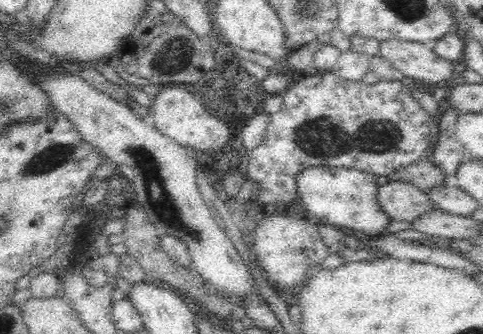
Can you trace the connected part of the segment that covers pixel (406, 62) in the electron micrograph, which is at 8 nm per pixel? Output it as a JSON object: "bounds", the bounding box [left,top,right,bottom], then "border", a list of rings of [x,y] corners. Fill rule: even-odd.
{"bounds":[378,40,458,88],"border":[[[380,40],[378,55],[392,64],[405,77],[430,88],[439,83],[450,84],[458,72],[458,63],[444,61],[422,43],[403,40]]]}

